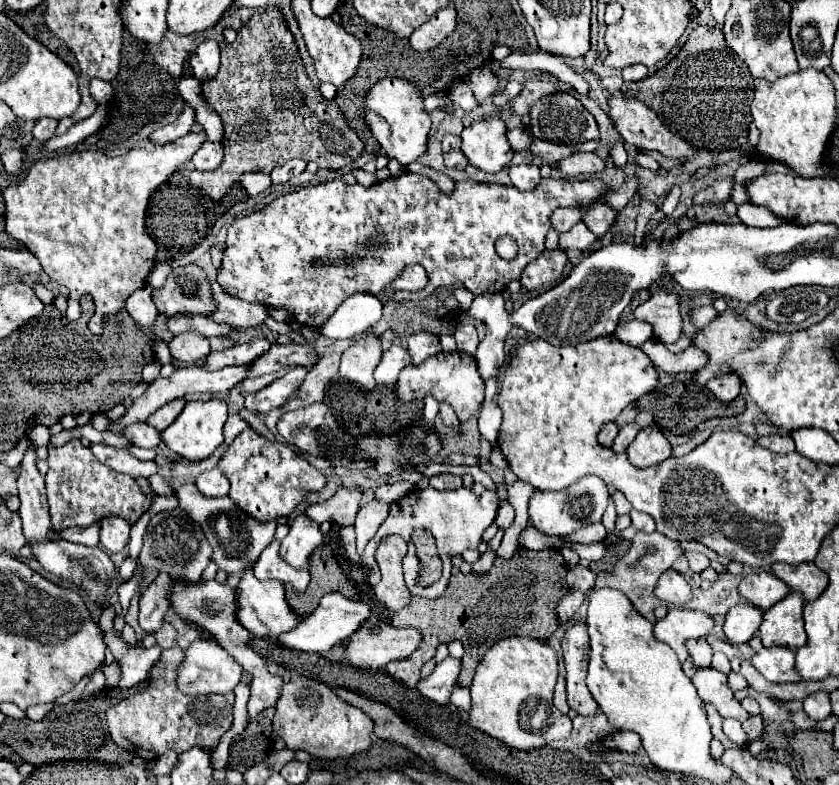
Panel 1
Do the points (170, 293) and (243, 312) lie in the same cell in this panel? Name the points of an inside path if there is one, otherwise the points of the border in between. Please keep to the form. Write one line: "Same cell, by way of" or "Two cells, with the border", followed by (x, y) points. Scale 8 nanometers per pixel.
Two cells, with the border (207, 317), (210, 313), (213, 313), (216, 310), (216, 304), (212, 297), (212, 290), (208, 279)

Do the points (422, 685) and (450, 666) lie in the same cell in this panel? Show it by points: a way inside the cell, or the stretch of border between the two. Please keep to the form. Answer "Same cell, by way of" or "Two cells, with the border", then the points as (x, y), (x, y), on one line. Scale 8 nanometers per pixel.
Same cell, by way of (436, 680)

